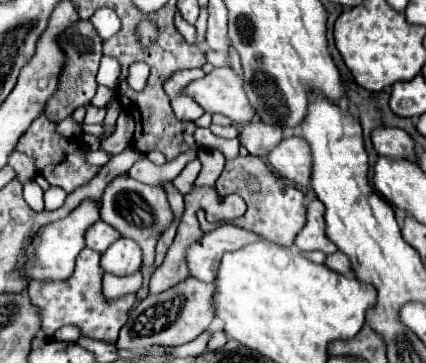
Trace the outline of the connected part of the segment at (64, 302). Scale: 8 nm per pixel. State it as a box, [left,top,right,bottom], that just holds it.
[28,248,136,344]

